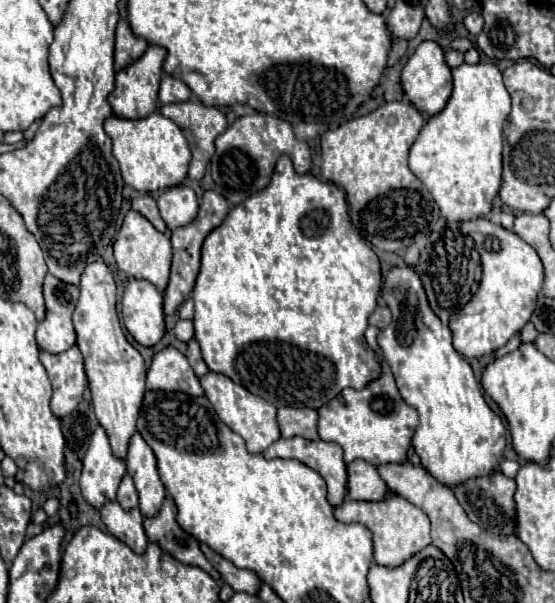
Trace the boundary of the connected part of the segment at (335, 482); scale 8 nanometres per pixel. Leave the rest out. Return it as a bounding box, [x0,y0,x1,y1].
[264,437,346,507]

